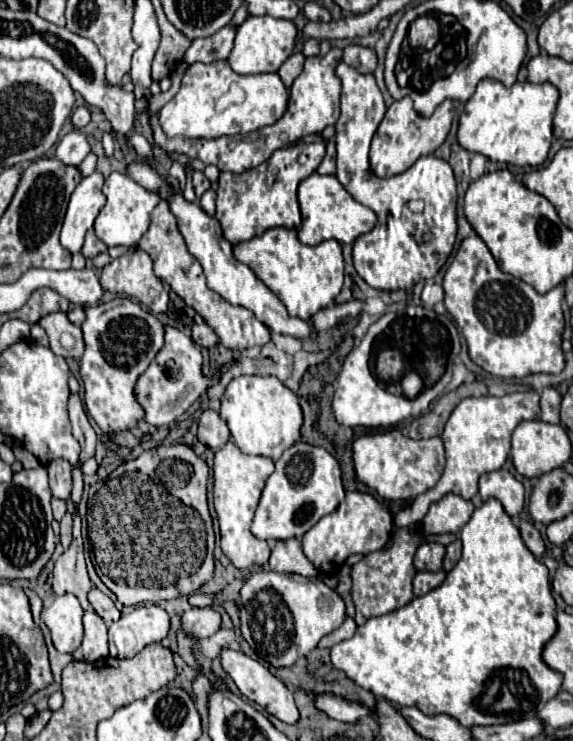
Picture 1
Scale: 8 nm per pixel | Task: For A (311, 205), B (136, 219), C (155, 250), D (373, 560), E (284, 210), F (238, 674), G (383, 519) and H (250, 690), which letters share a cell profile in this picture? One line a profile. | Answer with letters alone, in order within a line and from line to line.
A
B
C
D
E
F H
G

